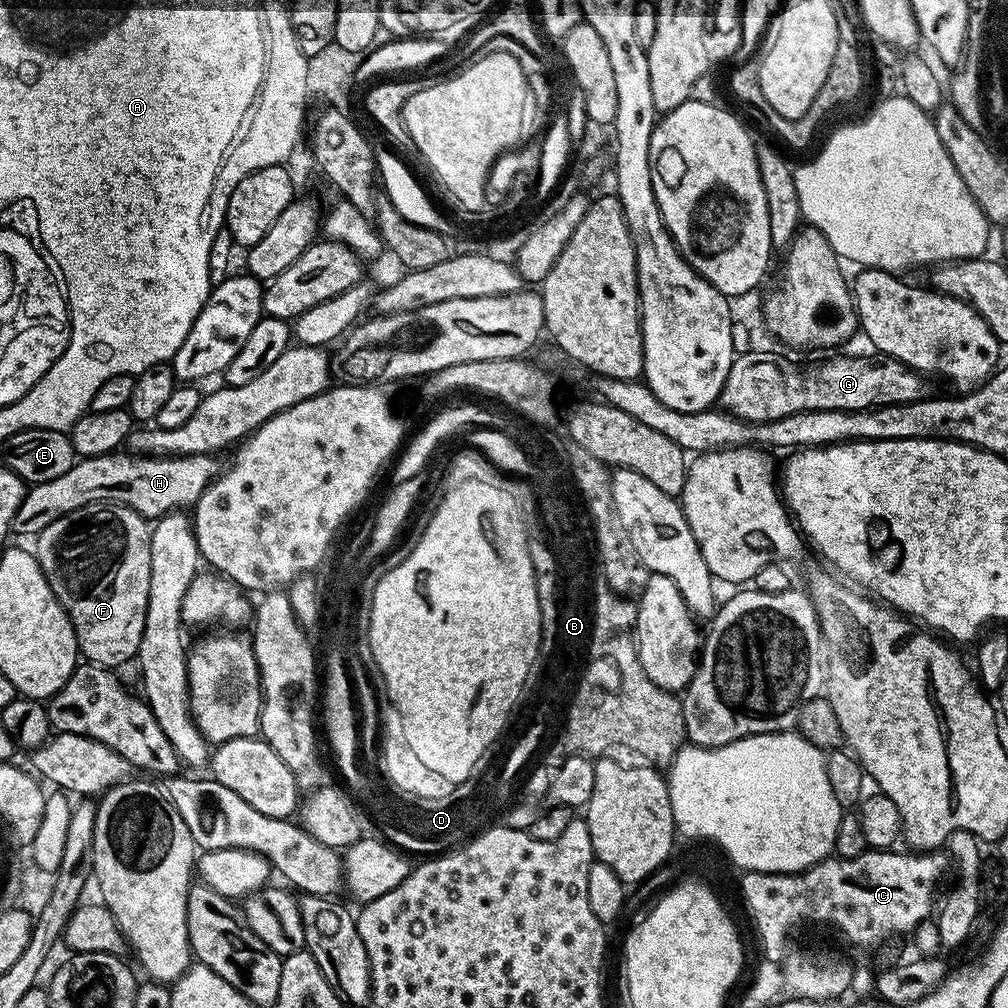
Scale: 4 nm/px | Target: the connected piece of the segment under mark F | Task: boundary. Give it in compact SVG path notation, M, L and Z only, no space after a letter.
M87 504L85 508L74 510L70 514L66 514L62 518L58 518L54 522L50 522L50 526L46 526L46 530L42 530L35 537L34 555L36 561L40 563L42 574L46 578L46 582L50 584L50 590L54 590L54 594L58 598L58 602L66 610L66 614L70 618L70 622L76 628L76 646L79 655L83 657L89 664L99 664L101 668L109 670L119 669L119 664L124 664L129 659L135 657L138 646L142 642L142 626L146 626L146 602L150 598L150 524L143 516L132 508L128 508L125 504Z

